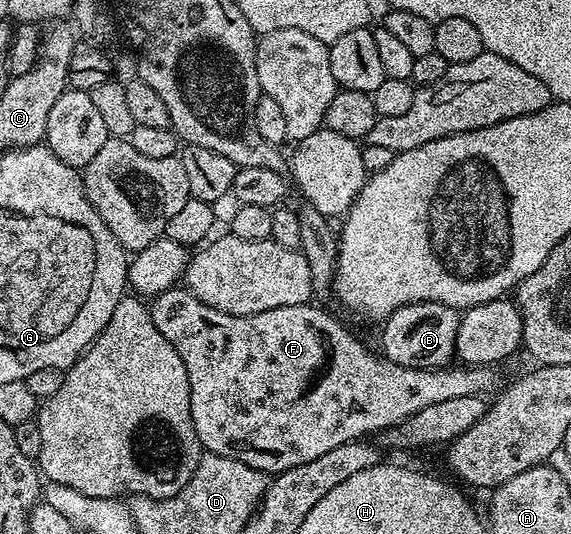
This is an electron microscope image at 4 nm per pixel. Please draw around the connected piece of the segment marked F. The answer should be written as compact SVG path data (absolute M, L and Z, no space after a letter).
M185 288L165 290L153 295L152 301L149 303L152 324L156 324L156 328L160 328L164 340L168 340L168 344L172 344L172 348L176 348L176 352L180 352L180 360L184 360L184 368L188 372L188 384L190 385L192 424L196 424L196 436L200 436L200 444L205 453L240 460L244 464L248 464L248 468L262 470L267 476L283 474L288 468L296 468L296 464L308 464L308 460L317 460L318 457L324 456L324 452L332 452L332 448L340 448L340 444L357 442L370 436L366 434L381 435L382 431L389 426L399 426L408 416L420 412L420 408L428 408L428 404L440 404L444 400L453 400L455 396L472 396L473 394L490 396L503 389L504 381L502 382L502 378L497 374L494 366L469 367L465 364L454 364L449 368L417 370L389 362L377 353L374 355L352 331L345 330L328 311L321 310L320 307L314 305L318 304L285 306L284 308L272 308L268 312L256 312L252 316L236 316L228 312L220 312L216 308L196 300L196 296Z

